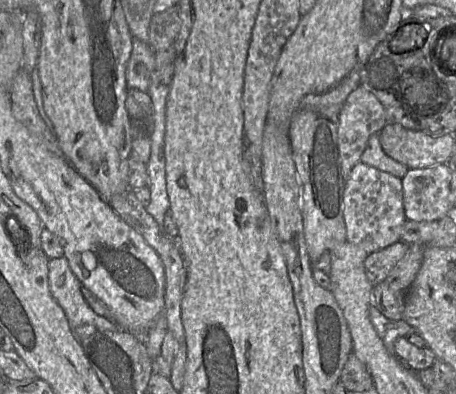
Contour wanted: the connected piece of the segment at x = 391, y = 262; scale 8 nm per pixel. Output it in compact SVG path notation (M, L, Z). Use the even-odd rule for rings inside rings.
M400 241L367 256L364 266L372 286L387 279L393 268L404 258L409 247L409 243Z

